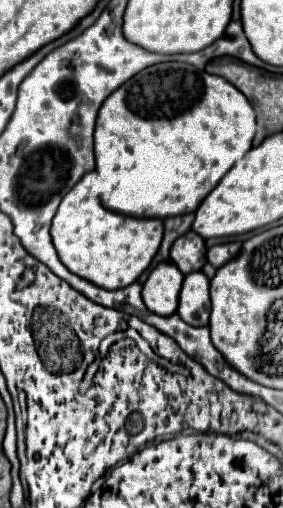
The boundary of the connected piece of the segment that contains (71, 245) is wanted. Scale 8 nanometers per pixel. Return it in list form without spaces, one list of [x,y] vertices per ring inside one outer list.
[[[85,176],[61,200],[53,218],[51,236],[59,260],[73,274],[95,286],[117,290],[133,284],[149,268],[163,238],[163,220],[131,218],[103,208],[99,198],[89,194],[89,176]]]

